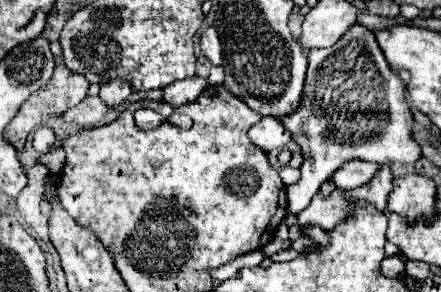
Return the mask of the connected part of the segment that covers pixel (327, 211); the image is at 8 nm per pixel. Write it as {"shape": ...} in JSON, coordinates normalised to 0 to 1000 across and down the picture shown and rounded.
{"shape":[[[760,647],[751,661],[751,675],[741,675],[741,682],[719,661],[710,675],[705,702],[673,736],[673,764],[678,771],[714,764],[728,784],[755,784],[755,771],[764,771],[764,757],[773,757],[773,743],[782,743],[782,702],[791,702],[791,688],[782,688],[782,675],[787,675],[787,661],[769,661],[769,647]]]}

